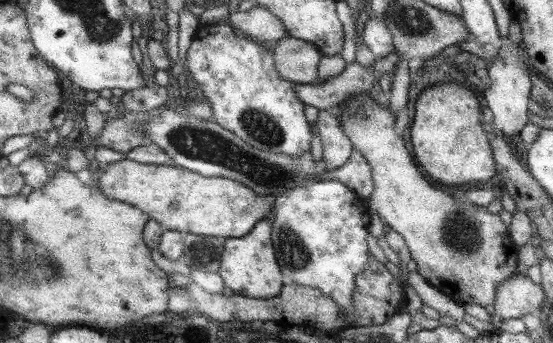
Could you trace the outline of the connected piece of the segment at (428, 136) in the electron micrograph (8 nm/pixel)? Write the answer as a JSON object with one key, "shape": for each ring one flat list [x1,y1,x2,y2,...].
{"shape":[[459,82,437,83,432,85,432,89,426,88,418,95,409,136,414,141,412,151,418,165,435,183,444,187,468,185,486,181,494,175,490,145,478,117,480,105,476,95]]}

